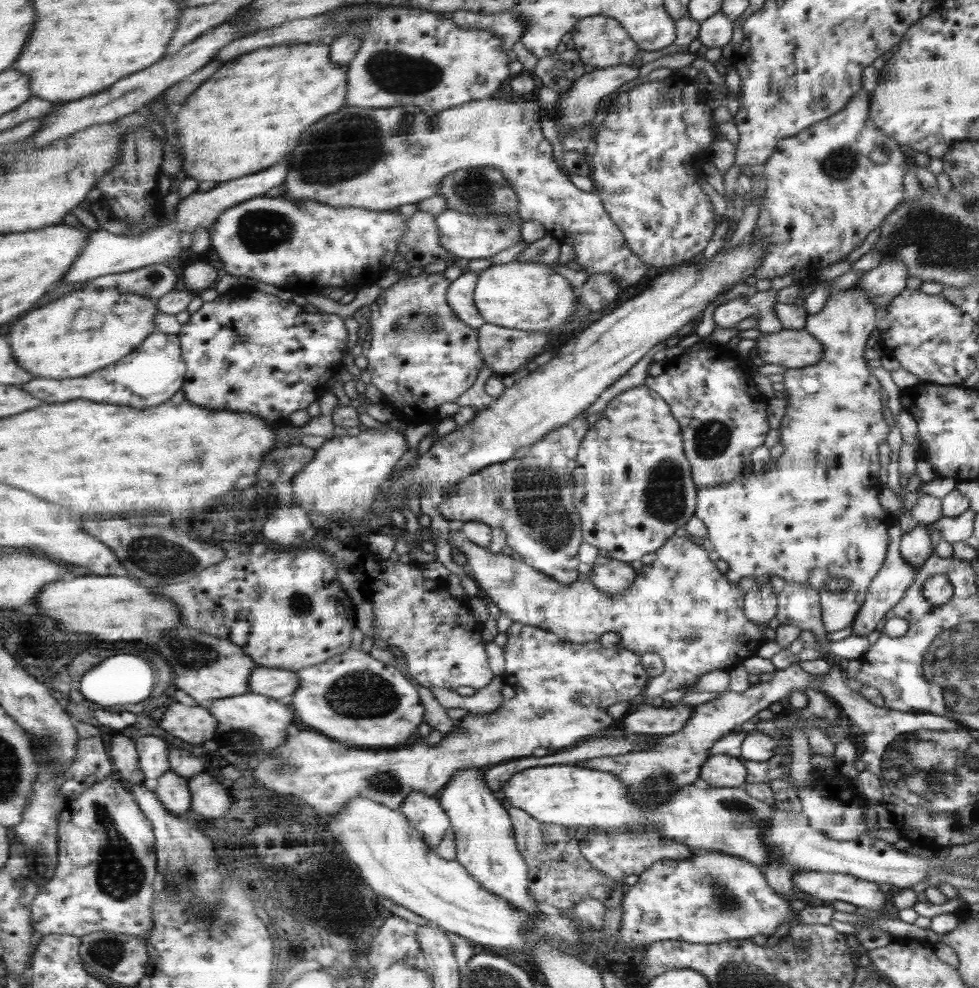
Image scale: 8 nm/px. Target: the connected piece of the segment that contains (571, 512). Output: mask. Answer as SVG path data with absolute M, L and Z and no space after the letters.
M579 415L550 432L528 447L524 457L492 464L462 480L446 498L436 498L440 514L454 524L478 520L500 528L507 534L507 544L526 564L560 583L578 580L577 552L583 542L580 517L573 503L573 473L577 466L577 450L590 428L586 418Z

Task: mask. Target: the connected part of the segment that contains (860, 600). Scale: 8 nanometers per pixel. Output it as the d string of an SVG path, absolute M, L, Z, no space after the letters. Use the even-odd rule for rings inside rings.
M849 287L845 290L834 291L828 297L825 308L822 308L818 314L807 315L806 325L803 327L806 332L813 334L817 340L822 342L826 349L826 355L820 363L812 367L803 367L796 370L786 371L784 376L784 390L788 396L788 405L785 416L780 422L780 443L784 445L784 452L773 458L773 468L762 475L750 475L748 478L739 476L738 480L732 480L729 484L718 486L697 487L697 515L707 528L707 537L712 544L711 550L718 552L720 560L728 563L728 572L734 574L738 580L746 576L780 576L785 581L798 583L808 583L820 591L821 620L827 632L836 632L847 626L851 626L861 611L862 604L865 604L866 592L869 592L870 584L876 579L878 572L882 569L882 564L886 561L886 552L888 548L888 526L886 524L886 512L882 510L878 502L878 442L884 442L888 436L887 422L882 418L882 400L880 400L880 384L878 380L868 372L864 364L864 348L867 348L866 340L870 332L876 326L876 305L870 301L870 297L862 291L862 287ZM828 580L844 580L846 588L842 592L831 592L825 590L825 584Z

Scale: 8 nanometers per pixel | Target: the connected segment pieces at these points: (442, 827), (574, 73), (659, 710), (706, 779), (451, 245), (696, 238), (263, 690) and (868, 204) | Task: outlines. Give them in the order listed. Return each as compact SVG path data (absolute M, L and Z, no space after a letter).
M412 792L400 812L430 847L437 848L446 830L452 827L439 798L422 792Z
M567 49L562 53L538 59L532 74L536 74L542 84L559 95L573 88L584 72L585 63L576 49Z
M674 703L672 708L642 704L634 707L622 718L622 730L643 735L670 735L684 728L694 707Z
M726 754L709 756L701 766L699 779L704 786L741 787L748 780L748 766L738 757Z
M446 209L436 215L436 225L440 229L440 245L446 251L458 256L459 258L489 258L512 248L523 241L520 229L523 220L514 219L508 215L492 215L492 217L474 216L458 210Z
M676 70L663 80L636 85L618 94L610 101L607 116L596 134L598 156L590 156L593 190L624 233L629 248L646 264L656 268L678 266L694 258L708 246L716 228L712 202L698 176L694 176L694 168L700 168L696 158L710 154L710 144L714 140L714 132L710 128L712 108L704 102L709 91L700 93L693 80Z
M259 665L249 679L249 691L276 699L288 699L298 691L298 686L298 672L290 669Z
M862 89L850 99L848 106L842 111L838 111L836 115L829 116L828 119L821 120L820 123L814 123L812 126L806 128L798 135L790 136L778 143L777 150L774 154L770 155L770 158L766 159L760 169L766 182L766 195L762 199L760 214L758 221L756 222L753 234L762 240L766 240L766 251L762 255L762 259L758 261L758 267L754 271L754 277L757 280L772 280L774 278L780 278L780 276L786 276L786 274L794 274L794 272L800 272L802 268L806 270L805 279L801 280L798 285L807 286L809 284L817 284L820 282L818 279L819 271L826 266L832 266L836 262L842 262L850 252L852 248L858 248L864 238L874 230L878 228L880 224L886 219L886 216L890 215L904 200L904 167L906 167L906 161L908 156L904 156L904 151L900 152L900 146L898 142L892 140L890 136L886 136L881 132L872 119L870 119L870 100L871 93Z

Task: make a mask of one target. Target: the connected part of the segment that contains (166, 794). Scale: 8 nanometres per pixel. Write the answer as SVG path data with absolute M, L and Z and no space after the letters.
M170 769L160 777L158 788L155 791L173 814L186 814L187 810L193 808L193 794L190 785L189 778Z

